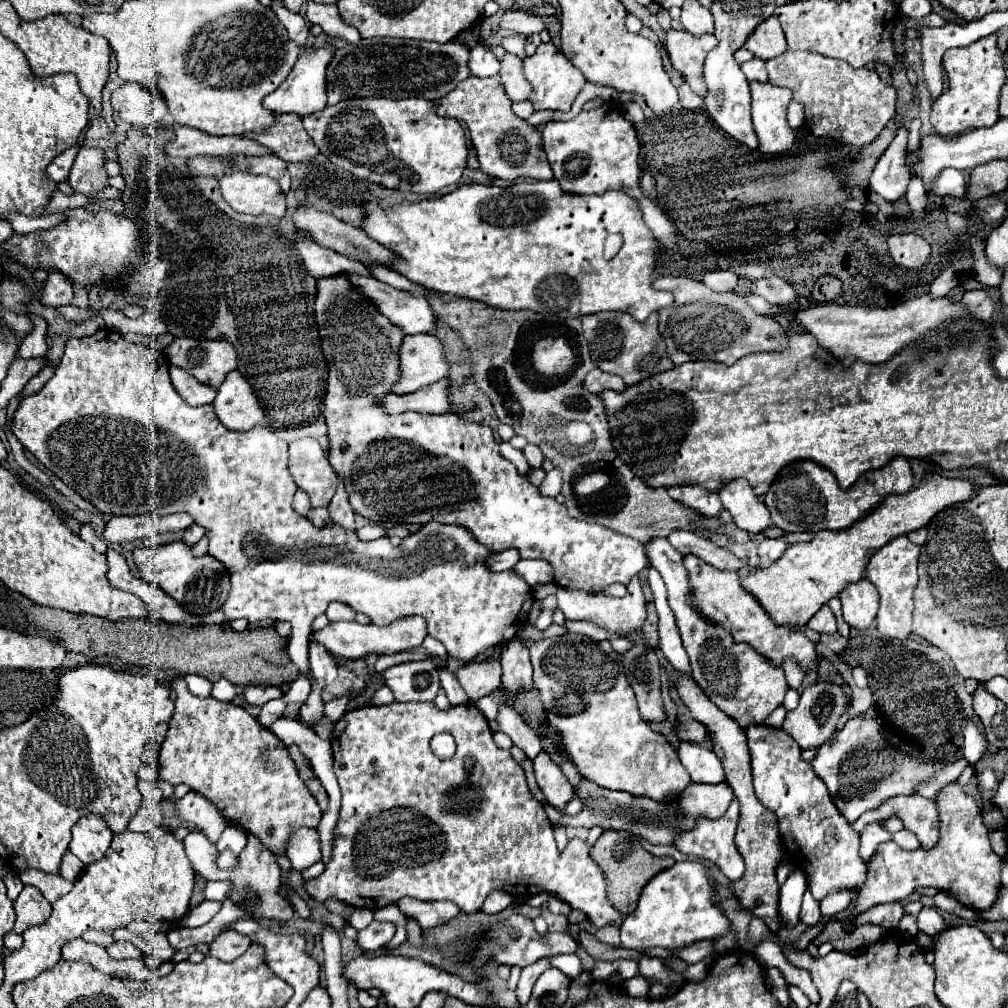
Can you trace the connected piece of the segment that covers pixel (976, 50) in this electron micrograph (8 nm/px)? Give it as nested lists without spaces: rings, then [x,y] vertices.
[[[989,34],[969,46],[951,48],[943,56],[943,66],[947,70],[949,86],[943,90],[941,98],[933,102],[931,124],[939,134],[953,136],[961,134],[967,128],[985,128],[993,126],[999,120],[999,96],[1005,84],[1005,64],[1003,52],[997,44],[997,34]]]

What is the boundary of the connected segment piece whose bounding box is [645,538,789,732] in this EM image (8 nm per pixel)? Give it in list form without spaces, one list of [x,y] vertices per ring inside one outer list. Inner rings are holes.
[[[655,538],[655,542],[649,542],[649,550],[645,550],[653,568],[659,570],[659,574],[665,580],[667,592],[669,592],[669,606],[675,614],[677,628],[681,630],[683,646],[689,654],[691,660],[691,670],[693,678],[697,684],[705,690],[709,700],[719,706],[727,716],[731,716],[741,730],[745,732],[751,724],[763,724],[763,720],[777,708],[781,706],[789,686],[785,682],[783,668],[769,666],[761,654],[757,654],[751,646],[745,644],[735,644],[725,630],[719,626],[713,626],[709,622],[703,622],[703,618],[691,608],[689,598],[689,576],[683,562],[683,554],[675,550],[667,540]]]

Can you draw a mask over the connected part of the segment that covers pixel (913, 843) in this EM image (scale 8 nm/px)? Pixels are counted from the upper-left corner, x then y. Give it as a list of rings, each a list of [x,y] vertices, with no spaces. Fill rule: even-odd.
[[[895,832],[893,834],[893,840],[903,848],[903,850],[917,850],[921,848],[917,836],[913,832]]]

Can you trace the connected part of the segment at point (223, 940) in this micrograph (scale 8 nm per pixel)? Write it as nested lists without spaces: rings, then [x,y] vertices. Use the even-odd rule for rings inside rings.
[[[227,930],[219,934],[211,944],[209,944],[209,956],[221,960],[221,962],[233,962],[239,958],[247,948],[251,946],[249,936],[243,936],[235,930]]]

